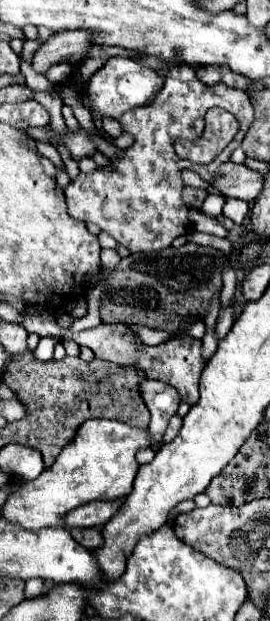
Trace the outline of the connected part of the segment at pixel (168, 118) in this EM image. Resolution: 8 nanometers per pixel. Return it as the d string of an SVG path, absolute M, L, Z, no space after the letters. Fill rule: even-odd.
M173 66L167 72L167 82L163 90L155 96L155 102L149 106L141 106L125 114L121 118L123 130L135 136L135 144L125 150L125 154L117 160L111 160L109 166L97 168L93 174L79 174L65 188L67 212L71 218L93 222L103 232L113 236L121 246L129 252L149 252L149 250L163 250L171 246L171 242L185 234L191 226L187 218L187 206L181 200L183 180L181 170L191 168L195 170L205 182L209 182L215 170L229 160L231 152L241 144L243 136L247 134L253 122L253 106L249 96L243 90L233 90L223 84L205 86L197 80L193 66ZM213 106L219 106L231 112L239 122L239 132L231 144L211 162L211 164L193 164L183 160L175 154L173 144L175 140L187 138L197 140L205 128L205 112Z

